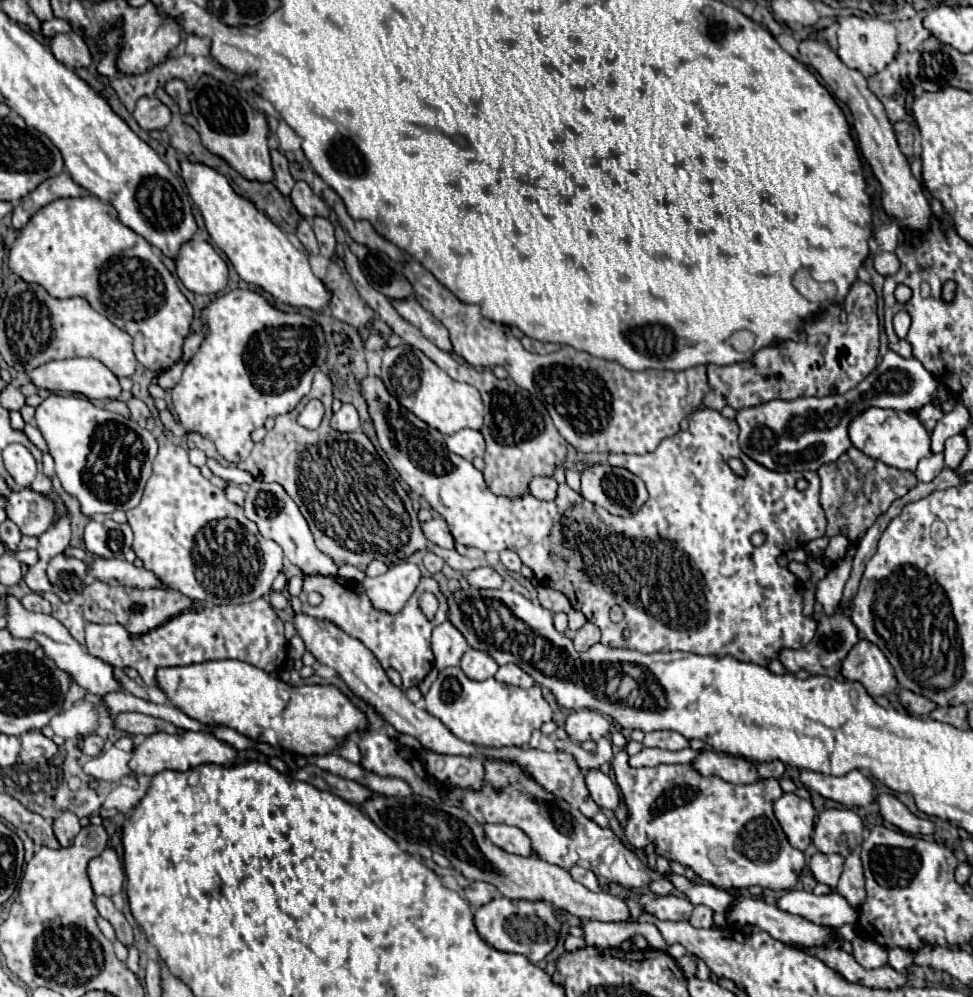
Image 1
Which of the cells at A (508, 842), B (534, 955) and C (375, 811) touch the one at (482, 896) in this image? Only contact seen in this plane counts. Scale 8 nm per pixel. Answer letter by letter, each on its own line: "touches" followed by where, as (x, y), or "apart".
A: apart
B: touches (485, 902)
C: touches (486, 882)

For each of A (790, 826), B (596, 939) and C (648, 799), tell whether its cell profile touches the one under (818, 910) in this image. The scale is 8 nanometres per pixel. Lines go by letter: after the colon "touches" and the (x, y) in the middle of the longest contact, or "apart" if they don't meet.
A: apart
B: apart
C: touches (788, 889)

